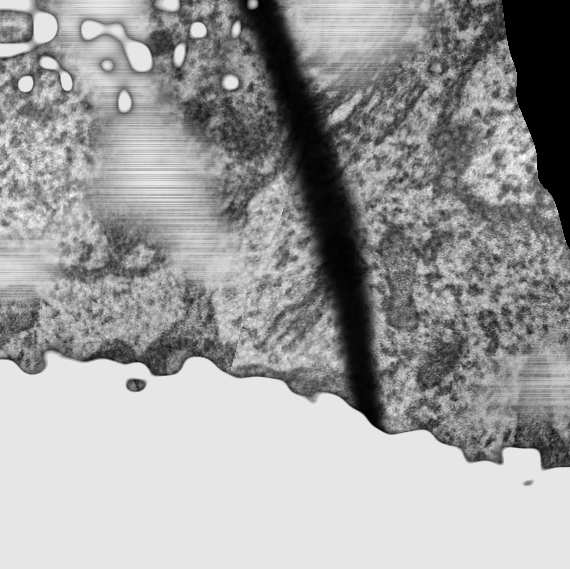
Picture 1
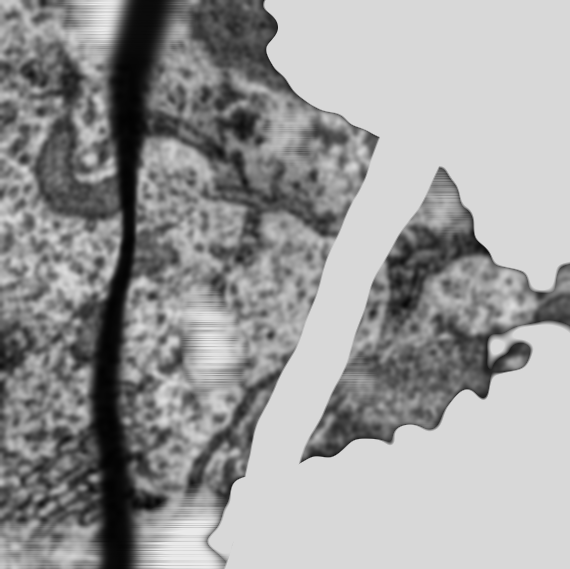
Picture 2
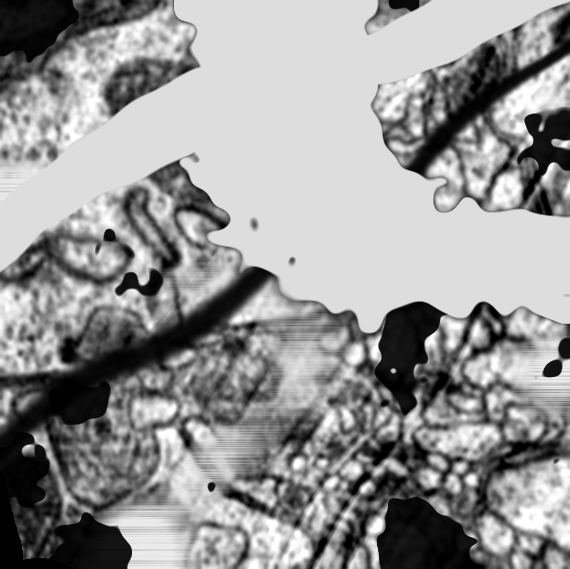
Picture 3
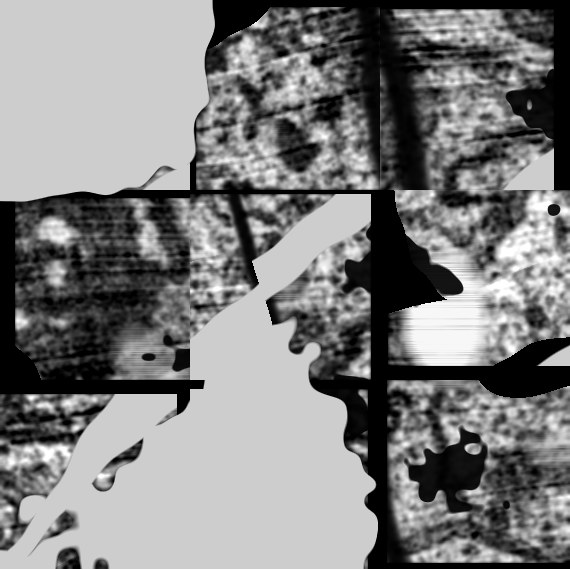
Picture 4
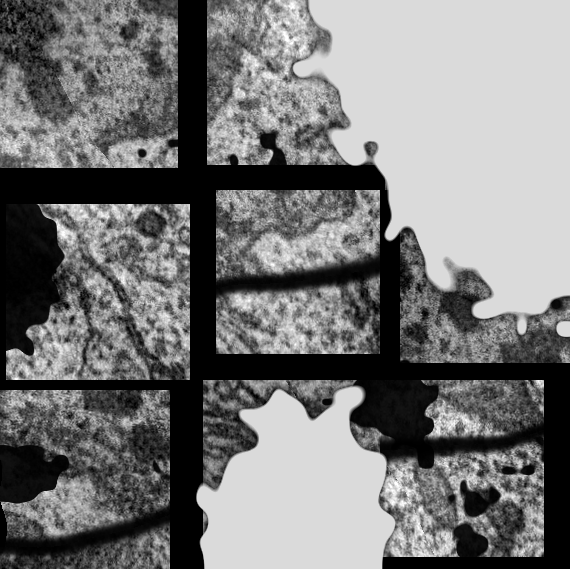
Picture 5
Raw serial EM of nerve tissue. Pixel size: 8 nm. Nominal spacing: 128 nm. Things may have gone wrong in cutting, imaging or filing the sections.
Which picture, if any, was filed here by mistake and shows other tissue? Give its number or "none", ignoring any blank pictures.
3

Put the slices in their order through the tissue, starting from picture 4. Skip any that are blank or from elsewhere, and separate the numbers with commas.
4, 1, 2, 5

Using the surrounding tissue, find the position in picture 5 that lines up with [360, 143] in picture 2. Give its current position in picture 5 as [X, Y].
[561, 345]

